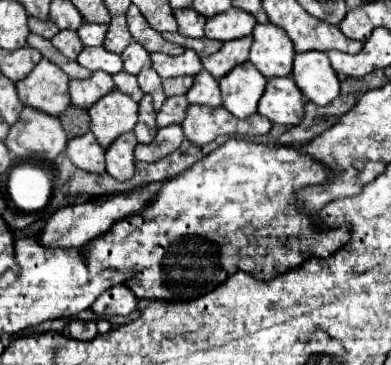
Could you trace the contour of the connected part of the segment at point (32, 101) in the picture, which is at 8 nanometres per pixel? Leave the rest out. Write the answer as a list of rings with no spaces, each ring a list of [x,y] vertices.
[[[40,59],[30,75],[16,83],[16,89],[24,105],[48,115],[60,115],[70,105],[68,81],[70,77],[66,77],[60,67],[48,59]]]

